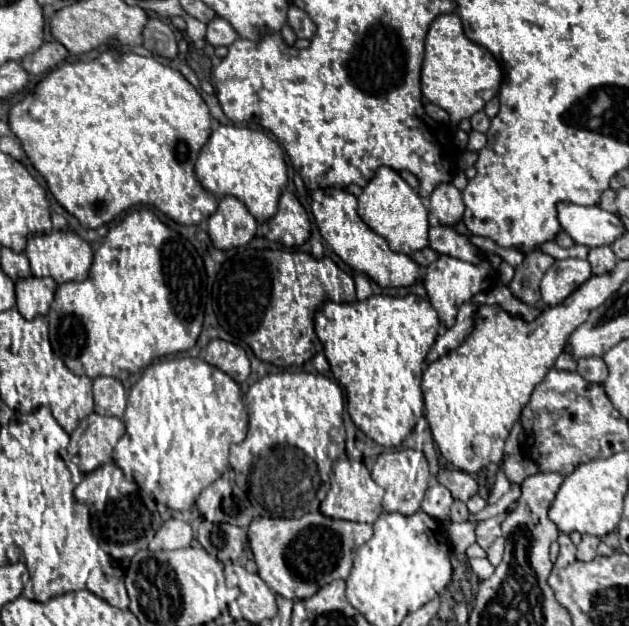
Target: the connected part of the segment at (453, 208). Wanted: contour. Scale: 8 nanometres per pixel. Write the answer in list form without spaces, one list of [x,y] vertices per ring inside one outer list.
[[[451,183],[439,185],[431,195],[429,211],[441,225],[449,227],[459,225],[463,221],[463,211],[465,211],[461,193]]]

